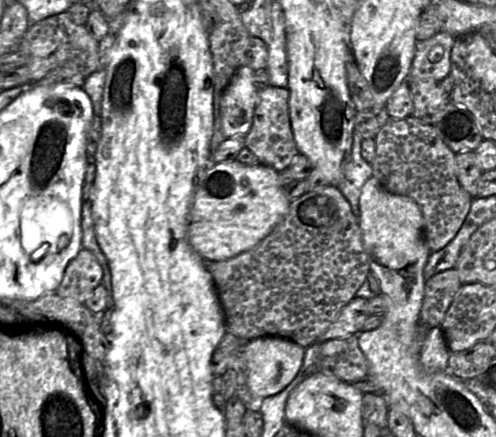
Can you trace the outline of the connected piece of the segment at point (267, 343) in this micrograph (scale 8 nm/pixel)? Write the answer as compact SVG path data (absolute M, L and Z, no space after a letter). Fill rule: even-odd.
M269 336L244 342L243 353L247 362L246 386L260 400L279 393L292 382L303 363L305 348L292 340Z

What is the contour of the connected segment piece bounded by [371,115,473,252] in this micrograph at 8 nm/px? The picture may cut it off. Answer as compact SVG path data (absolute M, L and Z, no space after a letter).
M412 115L404 119L389 117L374 140L376 154L371 163L373 176L390 193L407 196L418 204L424 219L423 234L426 244L431 252L441 250L458 233L473 201L456 176L456 154L445 144L436 125L426 124Z

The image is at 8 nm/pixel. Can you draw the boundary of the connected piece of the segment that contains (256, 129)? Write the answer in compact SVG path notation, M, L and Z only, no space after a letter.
M267 86L259 89L253 123L245 135L245 146L257 157L258 164L269 166L277 172L288 169L299 153L289 116L288 88Z

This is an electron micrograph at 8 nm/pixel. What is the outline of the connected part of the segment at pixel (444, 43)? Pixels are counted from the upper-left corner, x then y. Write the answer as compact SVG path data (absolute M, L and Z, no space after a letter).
M440 31L429 39L417 41L410 79L441 82L451 72L451 50L455 37Z

